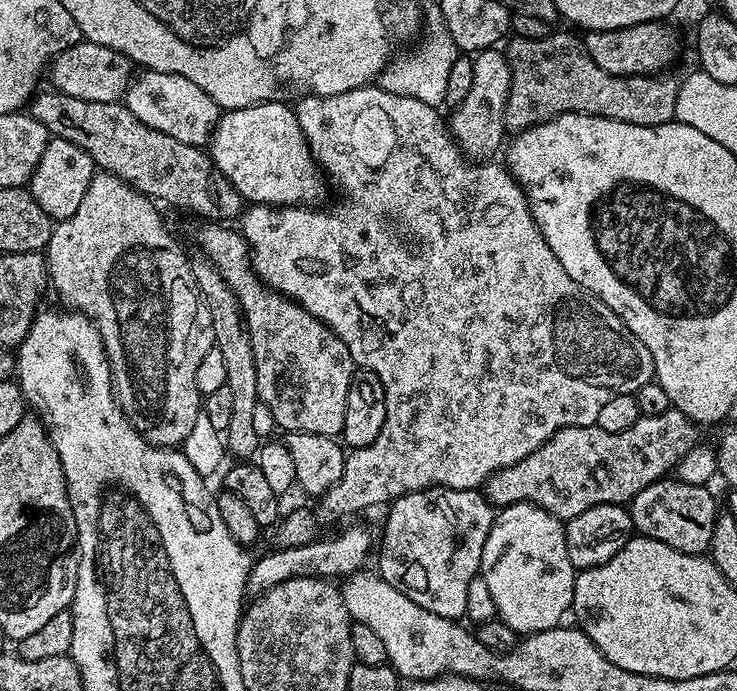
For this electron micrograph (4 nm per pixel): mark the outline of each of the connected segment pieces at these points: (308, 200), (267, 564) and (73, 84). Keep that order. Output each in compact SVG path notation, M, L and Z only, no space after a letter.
M284 100L225 111L213 132L210 155L249 205L316 206L330 189L324 169L316 163L298 126L295 107Z
M348 528L330 540L317 538L309 544L293 544L280 546L277 552L268 552L252 561L252 569L248 575L247 595L252 598L263 596L274 586L299 576L318 576L321 578L347 578L354 572L361 571L368 560L368 551L373 551L374 536L364 528Z
M81 39L79 44L64 47L52 57L46 76L52 79L51 87L55 91L70 98L86 98L86 102L120 102L134 79L134 65L118 50L110 50L110 46L98 46Z

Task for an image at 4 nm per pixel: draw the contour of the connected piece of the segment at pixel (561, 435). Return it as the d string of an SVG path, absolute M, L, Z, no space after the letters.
M673 407L666 414L641 416L630 430L618 434L606 434L595 424L570 426L554 433L522 462L495 472L482 491L497 509L530 503L567 522L595 504L627 505L646 485L665 479L679 458L701 443L700 432L693 420Z

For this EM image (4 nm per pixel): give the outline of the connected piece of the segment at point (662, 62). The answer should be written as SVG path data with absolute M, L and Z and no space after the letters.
M653 22L650 24L635 24L629 28L615 28L614 30L602 30L601 32L589 31L583 37L584 48L606 70L615 76L650 76L663 73L676 60L676 55L680 52L680 40L676 37L676 32L672 28L667 28L667 23Z

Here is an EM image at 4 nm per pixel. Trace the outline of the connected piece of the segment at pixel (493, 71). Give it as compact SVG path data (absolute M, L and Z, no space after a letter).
M499 47L488 48L484 52L475 53L472 65L474 66L474 82L470 86L470 94L455 109L450 116L450 131L456 139L460 151L473 162L488 162L501 148L506 140L504 126L504 111L510 94L510 66L507 55Z

